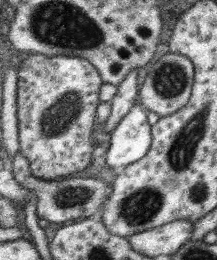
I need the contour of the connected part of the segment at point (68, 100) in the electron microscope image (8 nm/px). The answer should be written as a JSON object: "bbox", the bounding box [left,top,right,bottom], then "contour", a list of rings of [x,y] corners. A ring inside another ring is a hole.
{"bbox":[17,53,104,180],"contour":[[[39,53],[29,55],[17,64],[18,83],[18,124],[20,135],[19,152],[29,160],[35,177],[44,180],[87,174],[91,171],[93,159],[93,125],[97,123],[95,113],[101,102],[104,88],[100,70],[94,62],[84,57],[68,55],[45,56]]]}

